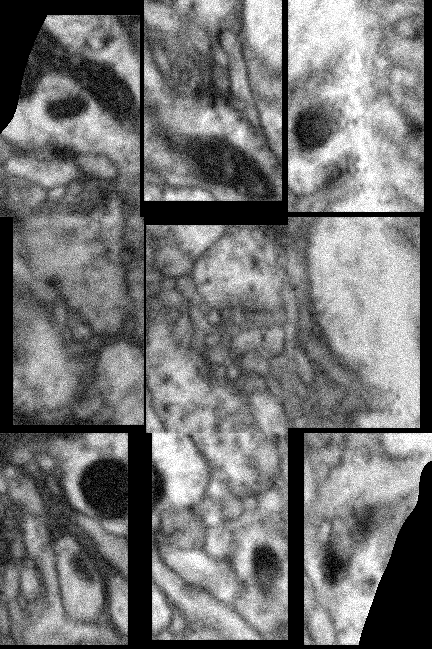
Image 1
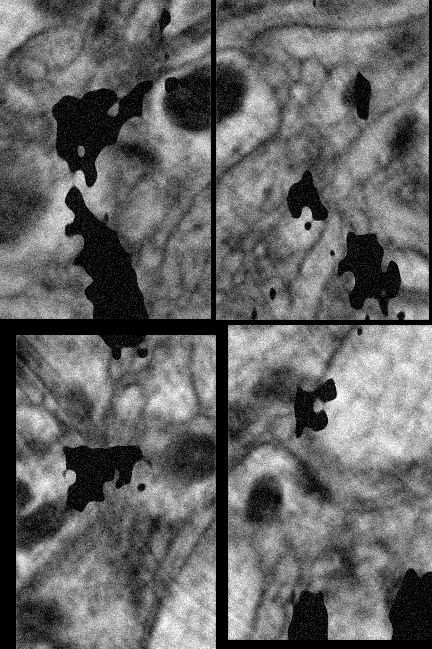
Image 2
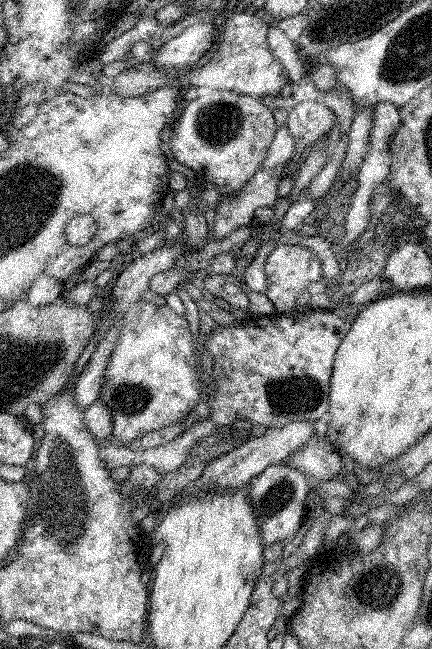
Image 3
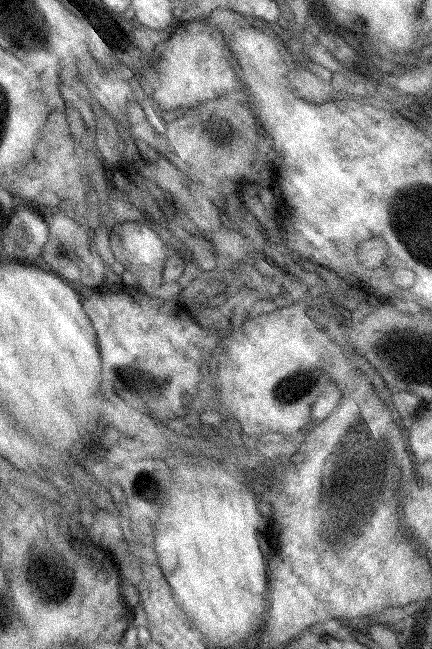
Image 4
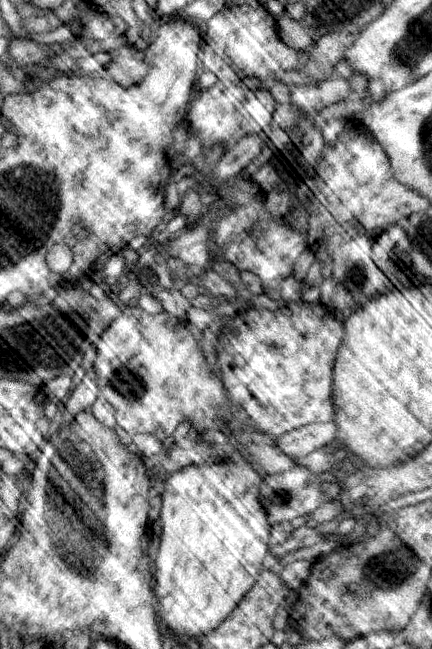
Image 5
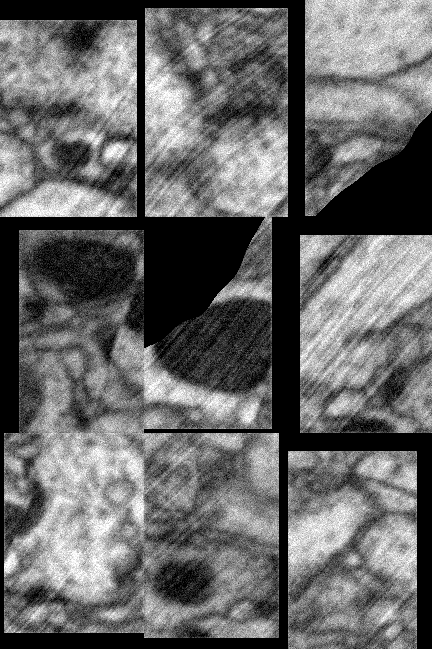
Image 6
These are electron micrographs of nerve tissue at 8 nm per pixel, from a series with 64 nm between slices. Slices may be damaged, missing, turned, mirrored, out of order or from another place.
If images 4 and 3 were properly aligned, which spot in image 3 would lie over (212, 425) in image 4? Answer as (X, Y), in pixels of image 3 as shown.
(218, 425)

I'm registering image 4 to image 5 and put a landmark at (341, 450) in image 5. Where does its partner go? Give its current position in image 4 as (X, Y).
(90, 420)

